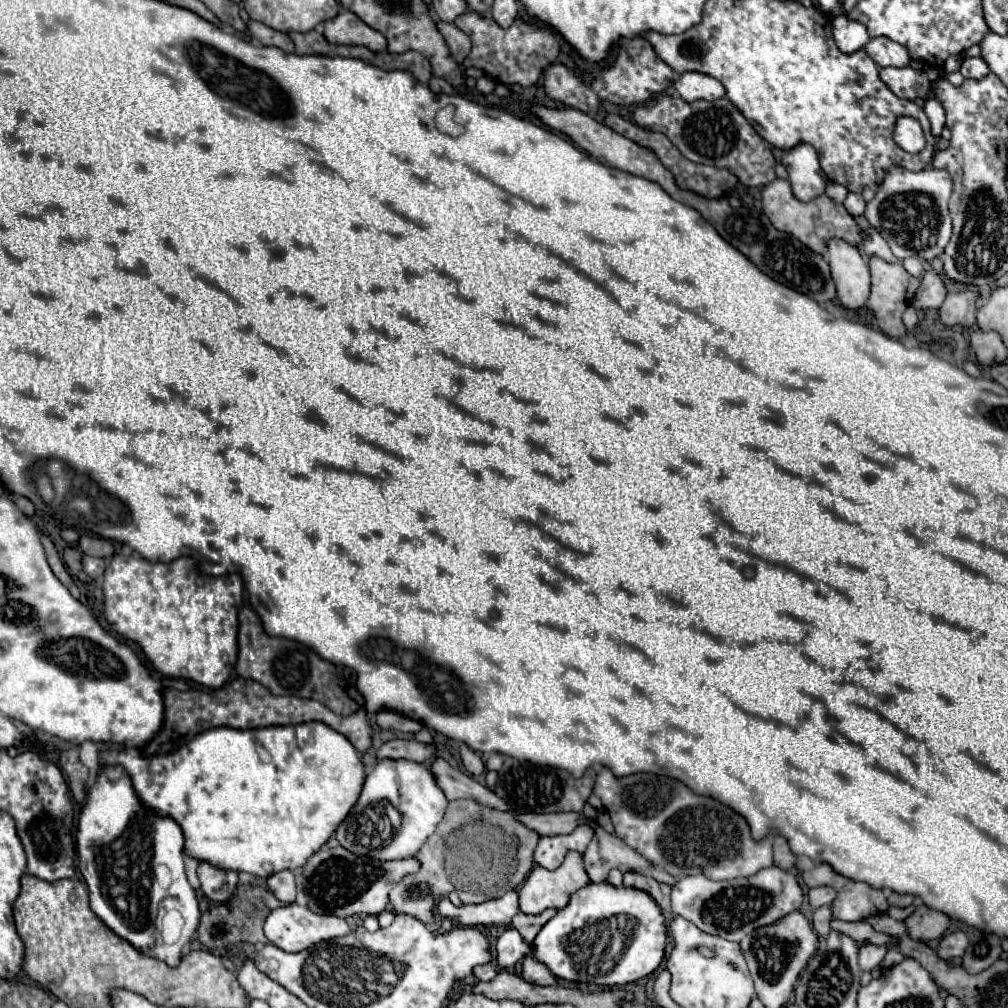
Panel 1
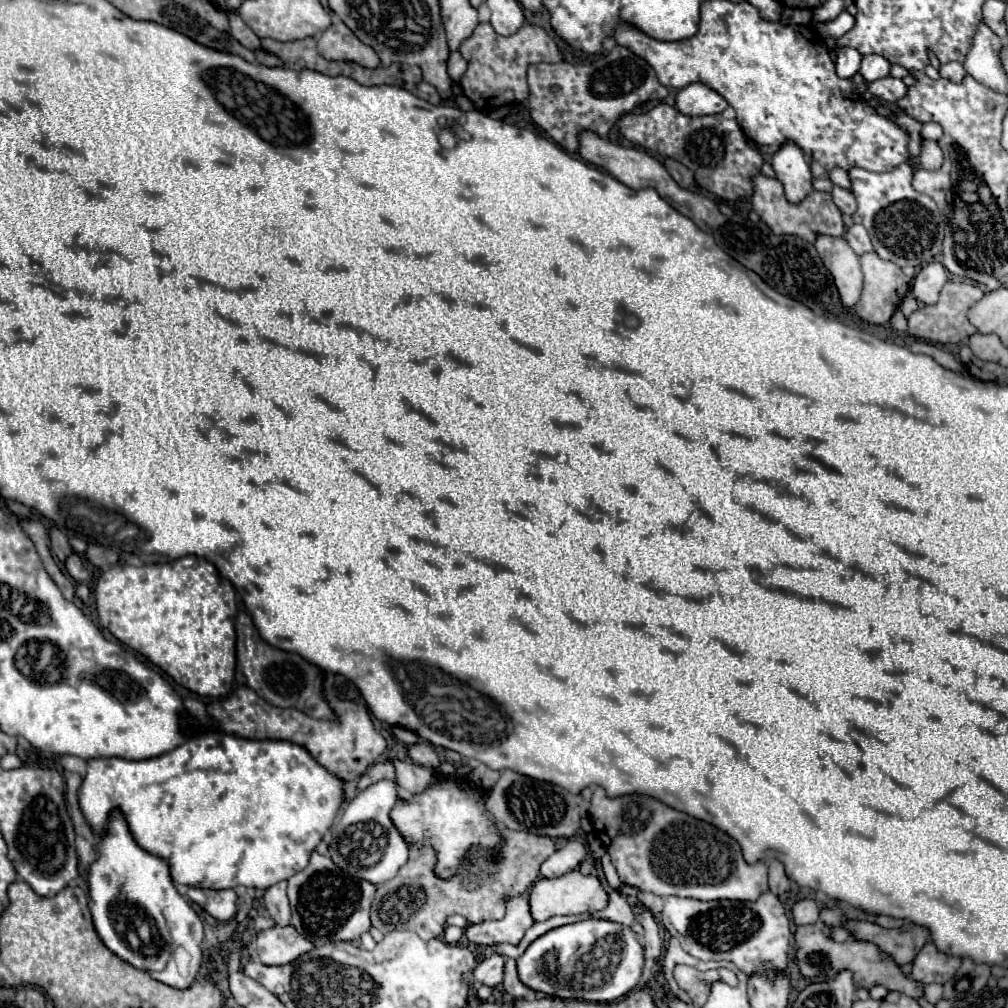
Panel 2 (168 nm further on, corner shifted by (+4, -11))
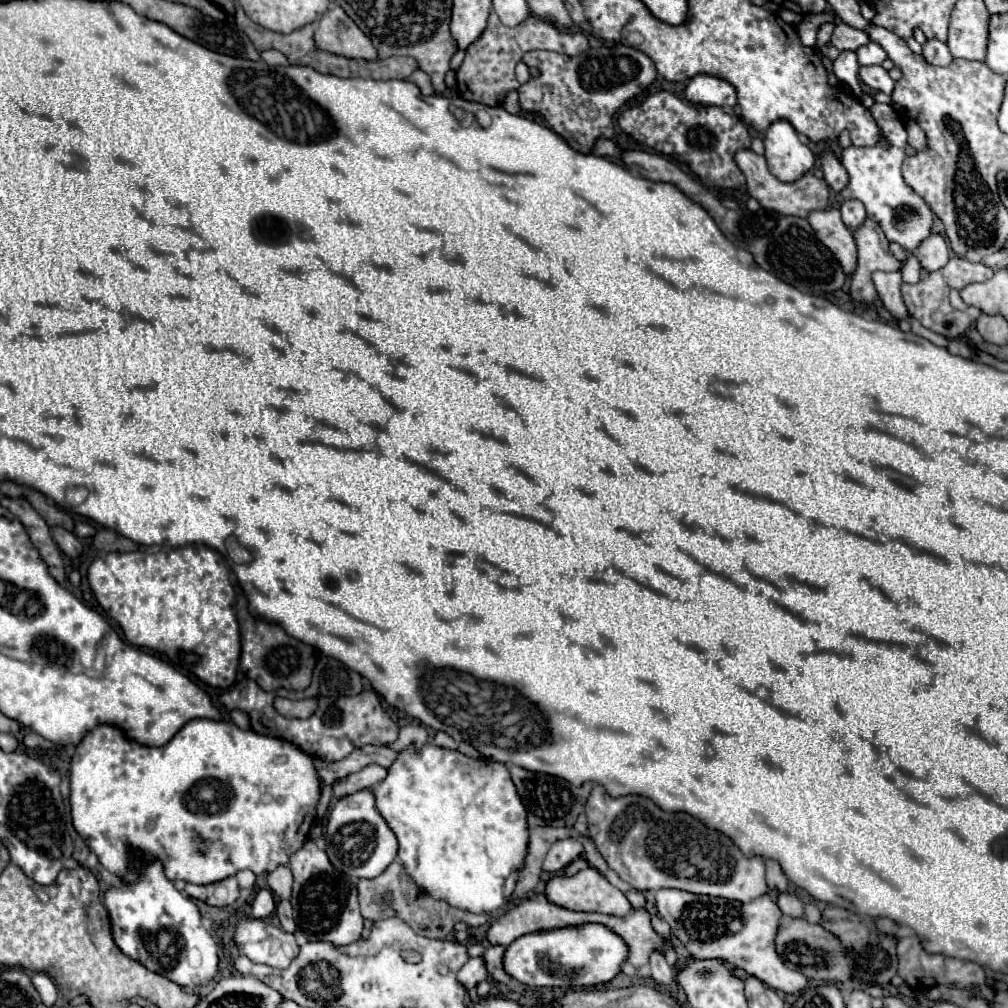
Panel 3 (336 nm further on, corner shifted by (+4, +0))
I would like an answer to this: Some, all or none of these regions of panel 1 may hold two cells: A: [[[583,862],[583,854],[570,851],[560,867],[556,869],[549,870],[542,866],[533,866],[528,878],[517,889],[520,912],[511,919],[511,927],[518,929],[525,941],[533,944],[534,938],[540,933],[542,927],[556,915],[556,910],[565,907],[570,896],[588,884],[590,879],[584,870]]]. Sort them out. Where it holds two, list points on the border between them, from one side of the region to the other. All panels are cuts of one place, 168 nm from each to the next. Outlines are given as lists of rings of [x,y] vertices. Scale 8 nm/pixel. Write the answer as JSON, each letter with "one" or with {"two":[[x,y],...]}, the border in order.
{"A":{"two":[[555,910],[546,909],[537,914],[520,912]]}}

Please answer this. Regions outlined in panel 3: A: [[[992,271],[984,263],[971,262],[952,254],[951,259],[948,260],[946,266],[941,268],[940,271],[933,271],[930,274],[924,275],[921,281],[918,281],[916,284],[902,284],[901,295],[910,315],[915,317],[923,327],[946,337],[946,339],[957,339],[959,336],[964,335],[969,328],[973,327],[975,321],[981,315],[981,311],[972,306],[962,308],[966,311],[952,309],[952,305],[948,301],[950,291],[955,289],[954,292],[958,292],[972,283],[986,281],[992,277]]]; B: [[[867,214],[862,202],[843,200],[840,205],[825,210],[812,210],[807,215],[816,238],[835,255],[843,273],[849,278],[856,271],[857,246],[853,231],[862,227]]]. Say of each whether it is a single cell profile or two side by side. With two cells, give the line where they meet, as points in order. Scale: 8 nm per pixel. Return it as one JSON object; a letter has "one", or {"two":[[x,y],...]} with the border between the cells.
{"A":"one","B":{"two":[[838,206],[841,221],[852,231]]}}

